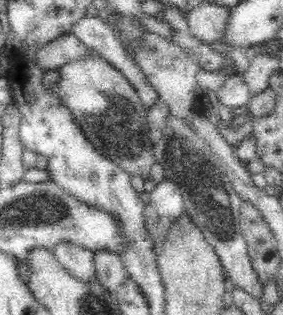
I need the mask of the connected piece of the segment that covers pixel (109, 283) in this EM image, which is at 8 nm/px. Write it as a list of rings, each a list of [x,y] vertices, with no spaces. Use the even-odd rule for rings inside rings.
[[[109,248],[93,250],[94,265],[101,284],[107,290],[115,292],[124,282],[128,280],[127,273],[115,251]]]

